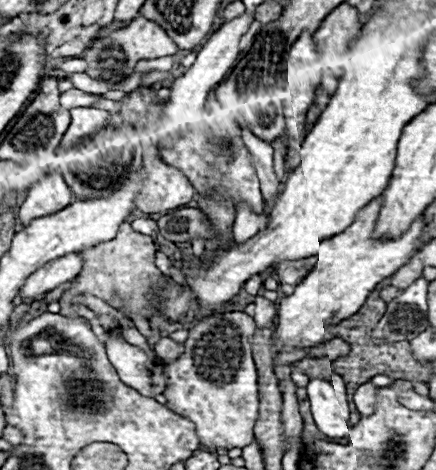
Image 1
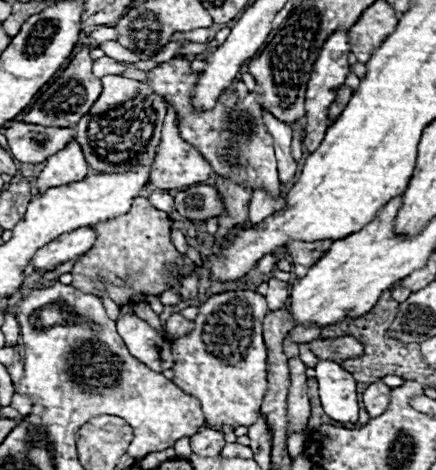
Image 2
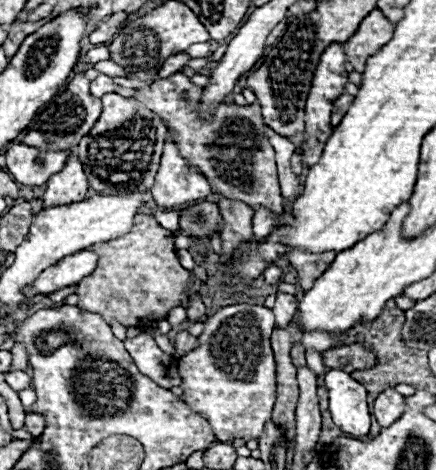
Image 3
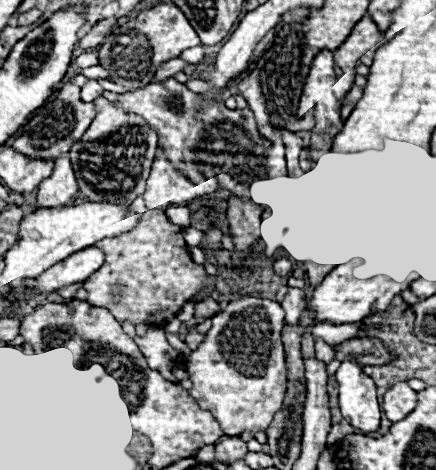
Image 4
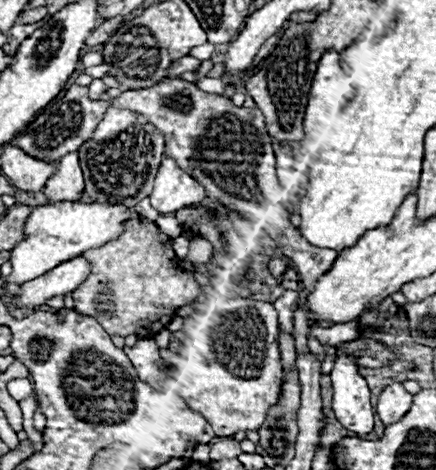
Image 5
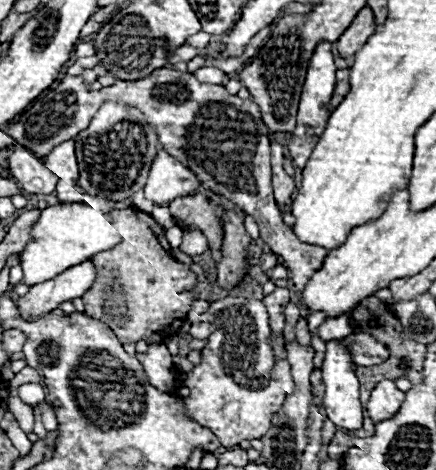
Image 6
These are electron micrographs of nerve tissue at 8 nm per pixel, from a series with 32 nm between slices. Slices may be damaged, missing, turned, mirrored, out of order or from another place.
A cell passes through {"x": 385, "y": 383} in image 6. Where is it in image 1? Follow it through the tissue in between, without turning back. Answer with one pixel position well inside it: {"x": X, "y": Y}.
{"x": 365, "y": 397}

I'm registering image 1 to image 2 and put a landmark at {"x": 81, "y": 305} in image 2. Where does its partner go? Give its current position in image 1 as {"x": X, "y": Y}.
{"x": 70, "y": 333}

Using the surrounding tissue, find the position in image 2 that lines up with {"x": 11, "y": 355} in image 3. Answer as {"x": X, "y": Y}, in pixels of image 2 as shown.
{"x": 3, "y": 332}

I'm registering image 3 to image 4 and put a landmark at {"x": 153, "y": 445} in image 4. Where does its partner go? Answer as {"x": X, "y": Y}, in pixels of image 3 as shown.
{"x": 144, "y": 450}

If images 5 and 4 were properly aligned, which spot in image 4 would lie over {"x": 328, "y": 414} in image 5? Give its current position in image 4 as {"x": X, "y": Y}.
{"x": 335, "y": 413}

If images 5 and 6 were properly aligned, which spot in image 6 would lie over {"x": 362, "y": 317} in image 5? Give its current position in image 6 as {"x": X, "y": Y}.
{"x": 352, "y": 314}

